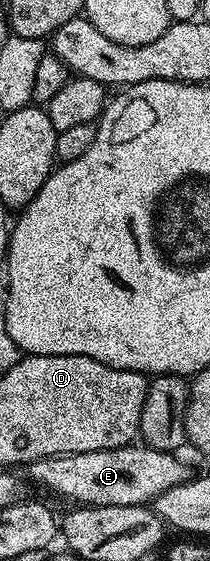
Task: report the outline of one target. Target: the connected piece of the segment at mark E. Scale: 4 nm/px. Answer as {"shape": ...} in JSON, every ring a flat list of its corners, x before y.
{"shape":[[142,443,122,445,120,449,70,453,60,457,37,459,26,466,27,477,39,489,48,489,59,497,68,497,80,506,150,506,169,487,189,480,187,465,175,453,162,453]]}

